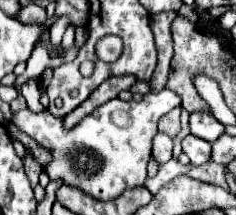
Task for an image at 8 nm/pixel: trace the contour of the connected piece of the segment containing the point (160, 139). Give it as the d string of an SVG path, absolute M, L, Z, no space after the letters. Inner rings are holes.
M158 134L154 138L154 150L152 150L152 156L158 164L164 164L172 158L172 138L166 136L166 134Z

